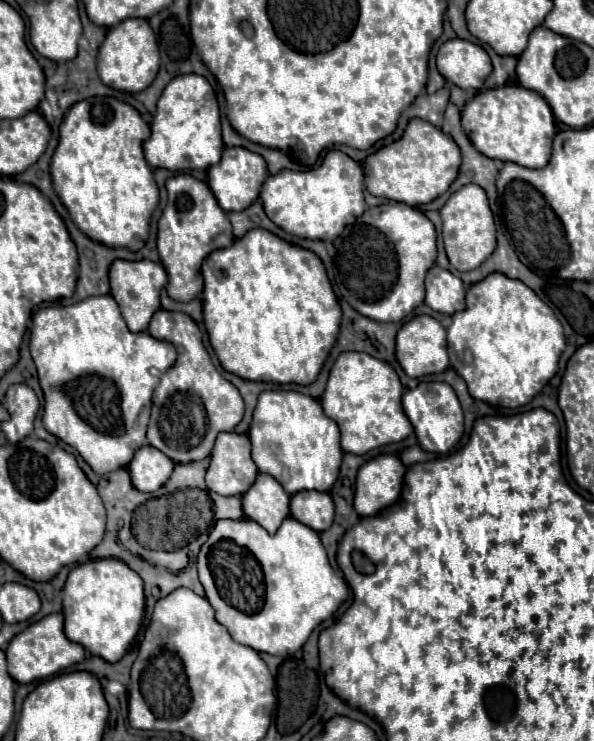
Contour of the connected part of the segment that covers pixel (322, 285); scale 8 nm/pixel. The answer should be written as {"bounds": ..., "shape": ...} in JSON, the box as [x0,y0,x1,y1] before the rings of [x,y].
{"bounds":[202,230,342,384],"shape":[[[250,230],[232,248],[212,252],[202,264],[204,324],[210,344],[226,372],[244,380],[276,384],[312,384],[320,374],[340,332],[342,310],[330,286],[322,260],[304,248],[292,246],[268,230]]]}

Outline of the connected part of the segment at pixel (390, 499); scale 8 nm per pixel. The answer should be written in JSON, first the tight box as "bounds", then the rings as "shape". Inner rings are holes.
{"bounds":[354,454,404,516],"shape":[[[390,454],[368,460],[356,478],[354,508],[358,516],[374,516],[380,510],[392,506],[402,490],[404,464]]]}

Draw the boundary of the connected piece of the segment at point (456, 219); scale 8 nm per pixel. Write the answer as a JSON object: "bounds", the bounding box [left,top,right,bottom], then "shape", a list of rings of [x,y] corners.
{"bounds":[440,184,496,272],"shape":[[[476,184],[462,186],[444,204],[444,208],[440,210],[440,216],[442,216],[442,222],[444,222],[442,238],[444,238],[446,254],[448,254],[450,264],[456,270],[460,270],[460,272],[474,270],[494,252],[494,248],[496,248],[494,216],[492,216],[492,210],[488,206],[486,192],[480,186],[476,186]]]}

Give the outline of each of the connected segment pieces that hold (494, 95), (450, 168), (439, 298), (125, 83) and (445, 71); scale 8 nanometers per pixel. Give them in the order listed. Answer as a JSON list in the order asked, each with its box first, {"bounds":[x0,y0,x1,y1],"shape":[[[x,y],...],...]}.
[{"bounds":[462,84,556,168],"shape":[[[516,84],[492,88],[474,96],[472,102],[462,108],[462,126],[480,154],[492,160],[516,162],[526,168],[544,168],[548,164],[556,134],[554,114],[548,102],[544,102],[540,94]]]},{"bounds":[362,118,460,206],"shape":[[[414,118],[410,120],[404,136],[362,162],[366,176],[366,190],[374,196],[382,196],[408,206],[428,204],[448,190],[458,176],[460,148],[452,138],[434,128],[430,122]]]},{"bounds":[426,266,464,314],"shape":[[[434,266],[426,276],[426,304],[440,314],[464,310],[464,282],[452,272]]]},{"bounds":[98,18,160,94],"shape":[[[128,18],[118,26],[110,28],[106,40],[98,50],[98,76],[100,80],[120,92],[138,94],[152,84],[160,68],[160,54],[152,28],[142,18]]]},{"bounds":[436,40,492,92],"shape":[[[448,40],[440,46],[436,56],[438,72],[460,86],[462,90],[476,92],[482,88],[484,80],[492,72],[492,62],[486,50],[468,40]]]}]

